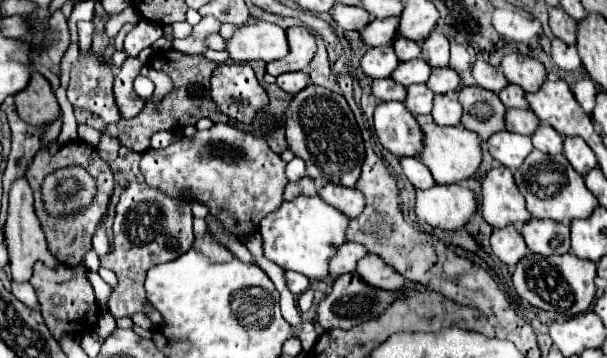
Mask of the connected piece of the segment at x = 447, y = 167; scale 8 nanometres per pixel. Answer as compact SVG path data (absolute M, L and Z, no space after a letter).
M421 115L421 117L417 117L417 121L425 133L425 145L423 145L423 151L417 155L417 159L429 167L429 171L433 173L437 183L441 183L441 185L463 183L471 175L475 175L475 171L481 165L481 141L479 141L477 133L473 133L461 125L439 127L431 115Z

